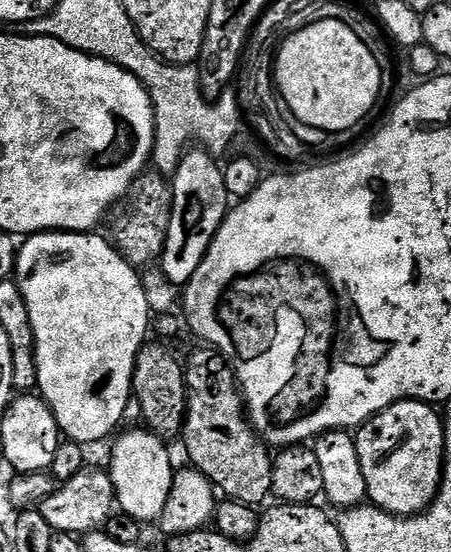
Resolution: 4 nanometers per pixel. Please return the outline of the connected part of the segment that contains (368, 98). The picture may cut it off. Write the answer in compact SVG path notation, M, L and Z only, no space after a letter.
M345 20L341 21L317 21L316 23L312 23L308 27L304 27L302 30L299 31L299 33L293 33L291 37L288 38L288 40L283 41L281 49L278 50L278 55L276 58L276 64L274 66L274 79L278 87L278 92L282 94L282 98L286 100L288 103L288 107L291 111L293 111L297 117L301 119L304 123L308 123L308 127L316 127L317 129L322 129L326 133L339 133L340 131L348 131L352 127L356 127L357 125L363 124L367 119L366 116L371 116L371 114L374 113L374 105L380 98L383 96L382 94L382 88L384 88L384 82L382 80L382 72L380 71L380 67L376 63L376 59L372 55L372 51L368 51L368 47L364 47L364 43L360 39L360 35L356 35L356 31L354 30L353 24L347 23Z

